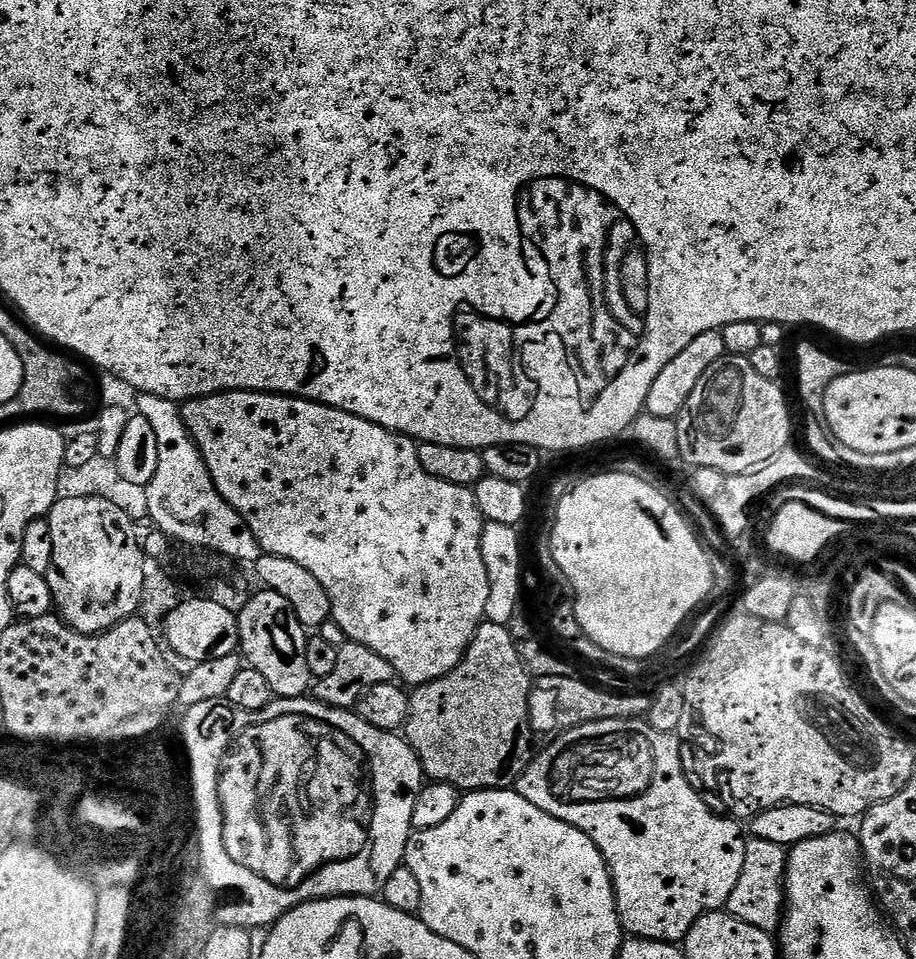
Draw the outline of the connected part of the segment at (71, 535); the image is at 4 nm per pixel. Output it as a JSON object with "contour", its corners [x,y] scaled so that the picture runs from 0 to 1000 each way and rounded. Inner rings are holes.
{"contour":[[[64,519],[50,541],[59,560],[59,582],[51,603],[66,645],[83,659],[104,663],[150,641],[156,624],[156,588],[159,583],[154,556],[148,556],[150,543],[116,519]]]}

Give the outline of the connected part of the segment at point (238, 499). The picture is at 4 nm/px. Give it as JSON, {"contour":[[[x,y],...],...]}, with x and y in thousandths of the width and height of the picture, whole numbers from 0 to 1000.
{"contour":[[[239,409],[215,417],[200,418],[197,431],[225,482],[234,507],[260,536],[273,548],[277,561],[282,561],[285,577],[303,582],[317,582],[325,590],[338,594],[358,617],[362,629],[361,648],[377,659],[385,672],[394,672],[408,682],[426,690],[429,702],[442,714],[468,713],[496,699],[503,690],[517,661],[531,647],[531,628],[535,628],[535,599],[531,599],[531,586],[526,586],[526,553],[531,545],[522,532],[516,510],[496,507],[465,494],[456,480],[455,460],[436,450],[427,450],[400,436],[361,425],[342,417],[328,417],[323,413],[301,413],[297,409]]]}

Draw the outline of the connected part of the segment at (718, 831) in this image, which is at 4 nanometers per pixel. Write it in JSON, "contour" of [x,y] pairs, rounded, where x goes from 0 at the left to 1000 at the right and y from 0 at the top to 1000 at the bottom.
{"contour":[[[691,749],[688,751],[654,751],[624,759],[602,773],[603,776],[594,785],[586,787],[578,797],[575,803],[568,808],[566,824],[574,836],[583,836],[587,845],[596,845],[605,853],[635,865],[653,882],[664,907],[668,910],[668,924],[672,928],[672,944],[677,950],[677,960],[681,964],[682,973],[701,980],[724,980],[726,982],[742,982],[751,975],[751,971],[762,961],[762,957],[771,951],[787,950],[794,944],[797,932],[806,924],[810,911],[810,903],[814,899],[814,868],[802,854],[791,853],[775,845],[775,840],[757,818],[751,806],[747,804],[745,776],[735,764],[716,761],[706,750]]]}

